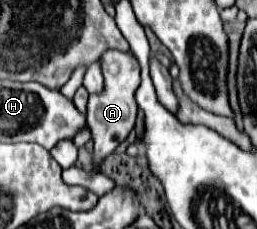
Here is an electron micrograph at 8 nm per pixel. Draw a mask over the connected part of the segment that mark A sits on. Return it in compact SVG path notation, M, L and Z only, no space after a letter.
M107 51L103 55L103 91L89 95L89 107L87 107L87 123L93 131L95 141L95 163L99 159L105 159L109 153L115 151L115 147L131 133L137 119L137 103L135 103L135 91L139 87L139 63L131 53L121 51Z

